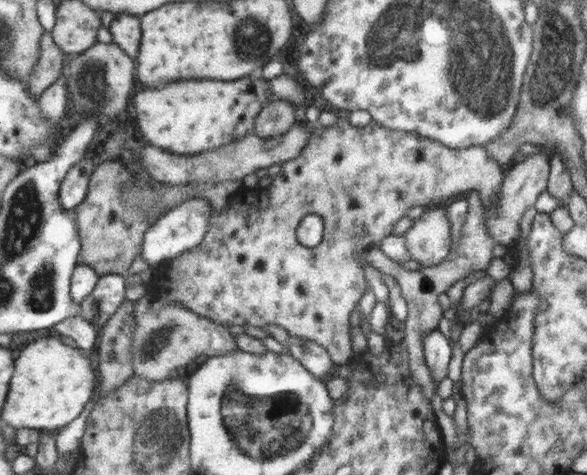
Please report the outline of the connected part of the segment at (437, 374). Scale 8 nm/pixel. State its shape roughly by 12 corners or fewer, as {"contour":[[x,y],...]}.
{"contour":[[437,329],[422,335],[432,381],[447,375],[449,341]]}

